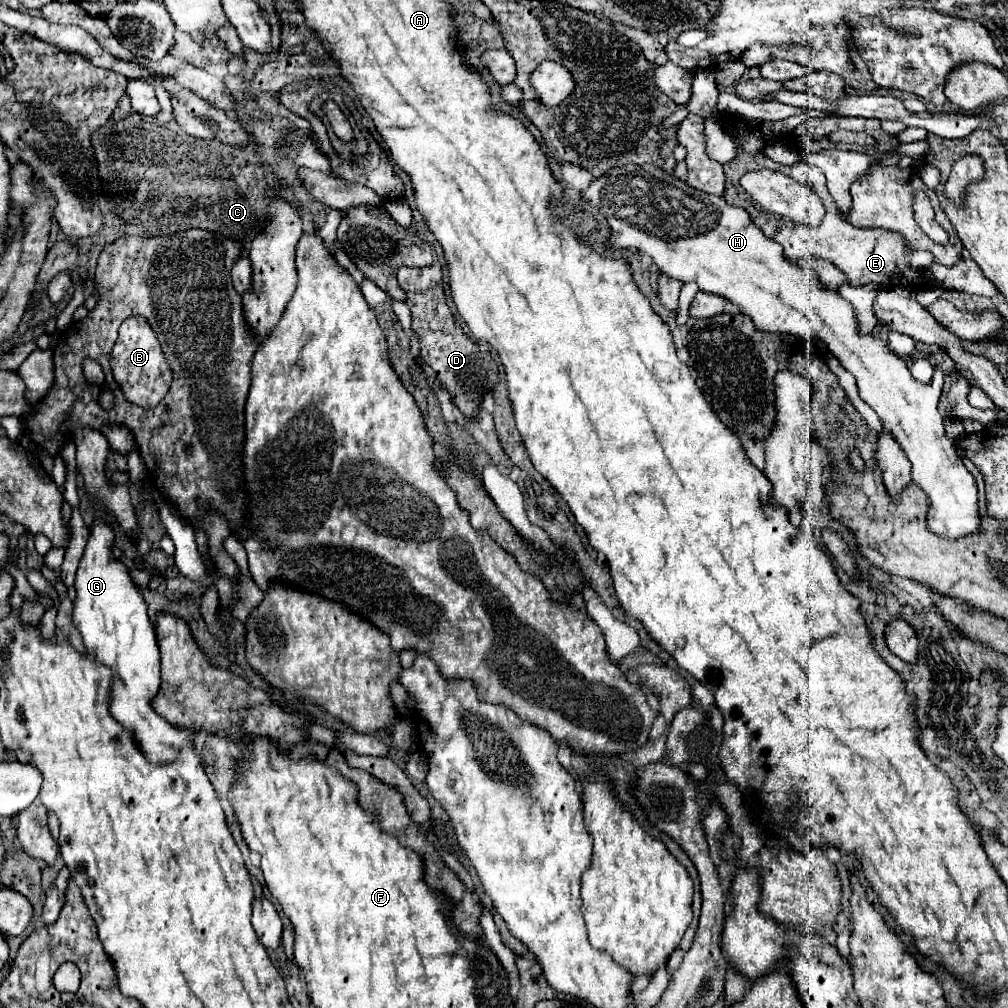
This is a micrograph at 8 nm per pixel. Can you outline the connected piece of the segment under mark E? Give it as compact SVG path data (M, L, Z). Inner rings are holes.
M738 150L738 158L724 164L724 174L726 174L726 192L724 192L724 200L732 206L740 206L746 212L750 212L750 218L754 220L754 224L762 226L766 236L776 240L778 244L782 244L784 248L784 256L788 256L788 260L798 260L798 258L824 258L830 260L832 264L836 264L838 270L842 270L848 278L848 284L852 286L862 286L862 284L878 284L880 288L910 288L910 290L920 290L922 286L926 286L926 280L922 280L922 270L912 268L908 262L908 254L910 248L904 242L904 238L898 232L890 232L884 228L856 228L852 224L848 224L844 220L844 216L838 212L832 196L826 190L826 178L824 174L808 164L806 160L794 164L794 166L782 166L776 164L774 160L766 158L762 152L758 152L756 156L748 156L742 150ZM756 168L770 168L770 170L778 170L810 188L816 190L816 194L824 200L826 204L826 216L820 222L820 226L812 228L806 224L794 224L786 218L780 216L772 216L766 210L758 210L758 204L750 204L750 198L746 196L744 188L740 186L740 178Z

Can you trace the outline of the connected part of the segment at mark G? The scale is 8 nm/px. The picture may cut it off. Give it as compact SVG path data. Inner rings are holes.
M94 520L84 554L78 564L76 582L74 582L74 588L76 588L74 624L78 626L84 646L94 656L94 660L100 660L112 668L114 686L112 686L110 708L112 708L112 714L116 716L116 720L132 732L132 736L136 738L136 742L140 744L140 748L144 750L148 760L152 760L152 764L172 762L176 758L176 752L180 750L180 746L188 740L194 740L194 736L190 736L190 730L172 726L170 722L166 722L152 710L150 698L156 694L156 688L160 688L160 652L158 652L158 644L156 644L156 632L146 614L146 602L142 598L142 592L132 582L128 568L120 560L114 558L112 546L114 546L114 528L110 524L106 524L104 520Z

